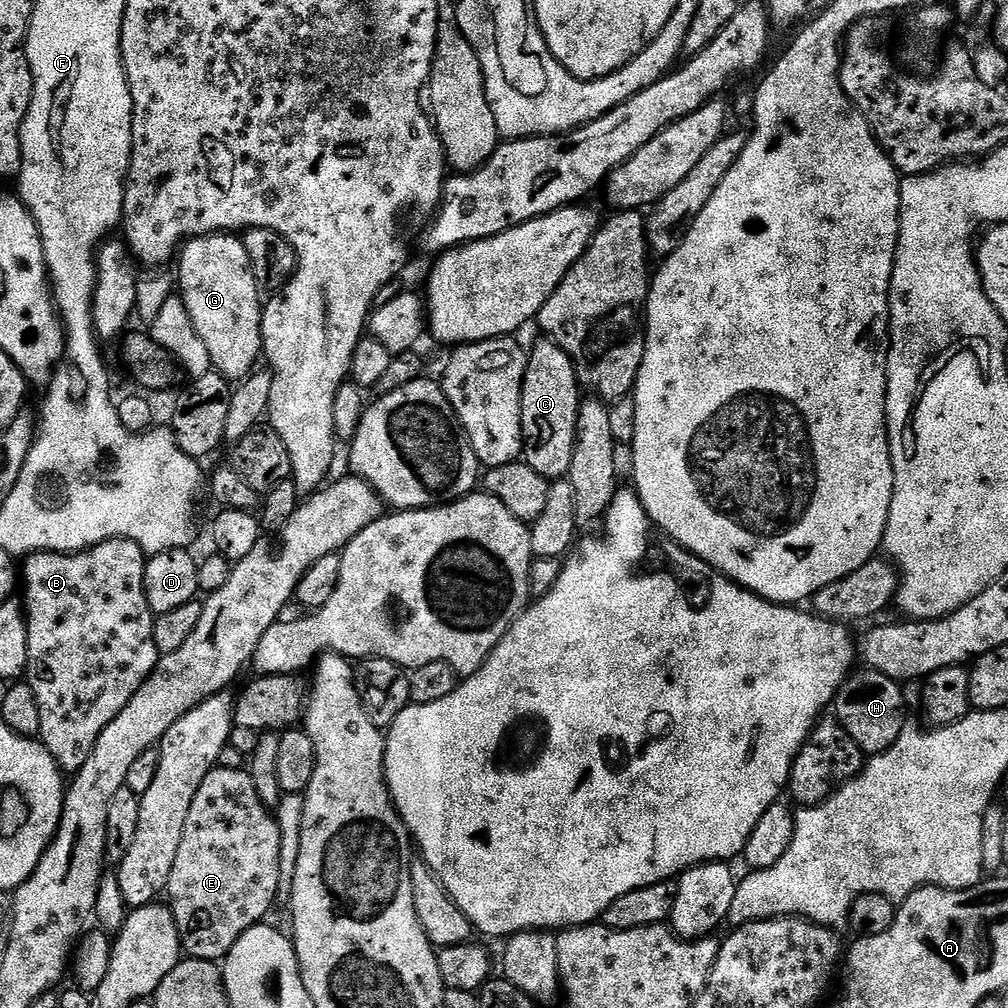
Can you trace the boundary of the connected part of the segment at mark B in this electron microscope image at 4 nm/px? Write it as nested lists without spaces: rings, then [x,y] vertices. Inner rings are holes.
[[[107,540],[101,544],[95,544],[84,552],[34,552],[27,557],[22,564],[22,604],[26,609],[28,621],[28,666],[26,669],[26,682],[34,690],[34,698],[38,702],[38,714],[40,715],[41,744],[54,758],[54,762],[65,774],[75,774],[82,770],[86,758],[94,750],[94,742],[98,742],[98,734],[122,714],[122,706],[134,698],[134,694],[146,682],[146,678],[156,668],[161,654],[156,649],[154,642],[154,626],[156,621],[154,613],[150,610],[150,602],[146,602],[146,590],[144,589],[144,565],[146,554],[134,542],[129,540]]]

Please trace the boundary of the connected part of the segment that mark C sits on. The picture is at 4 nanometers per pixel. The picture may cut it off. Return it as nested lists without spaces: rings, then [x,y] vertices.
[[[540,338],[528,352],[528,365],[522,382],[522,453],[523,463],[538,470],[550,482],[565,479],[576,441],[576,422],[582,389],[576,380],[576,365],[547,338]]]

